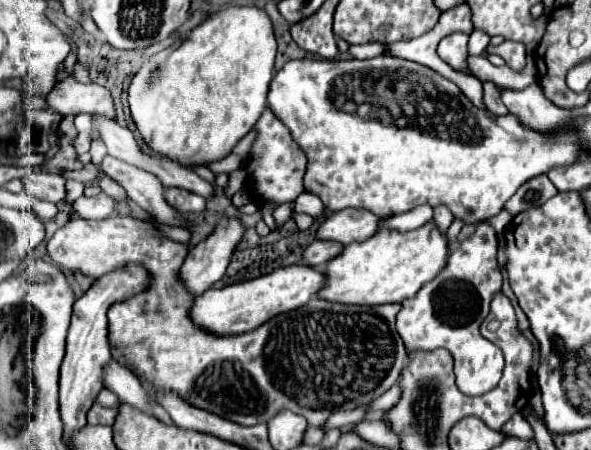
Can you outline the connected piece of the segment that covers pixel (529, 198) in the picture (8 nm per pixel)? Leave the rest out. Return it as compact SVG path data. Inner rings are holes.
M538 175L530 181L526 181L522 187L518 187L518 191L504 203L504 209L514 217L522 211L528 211L532 207L546 203L556 193L558 193L558 189L550 183L550 179L546 175Z

